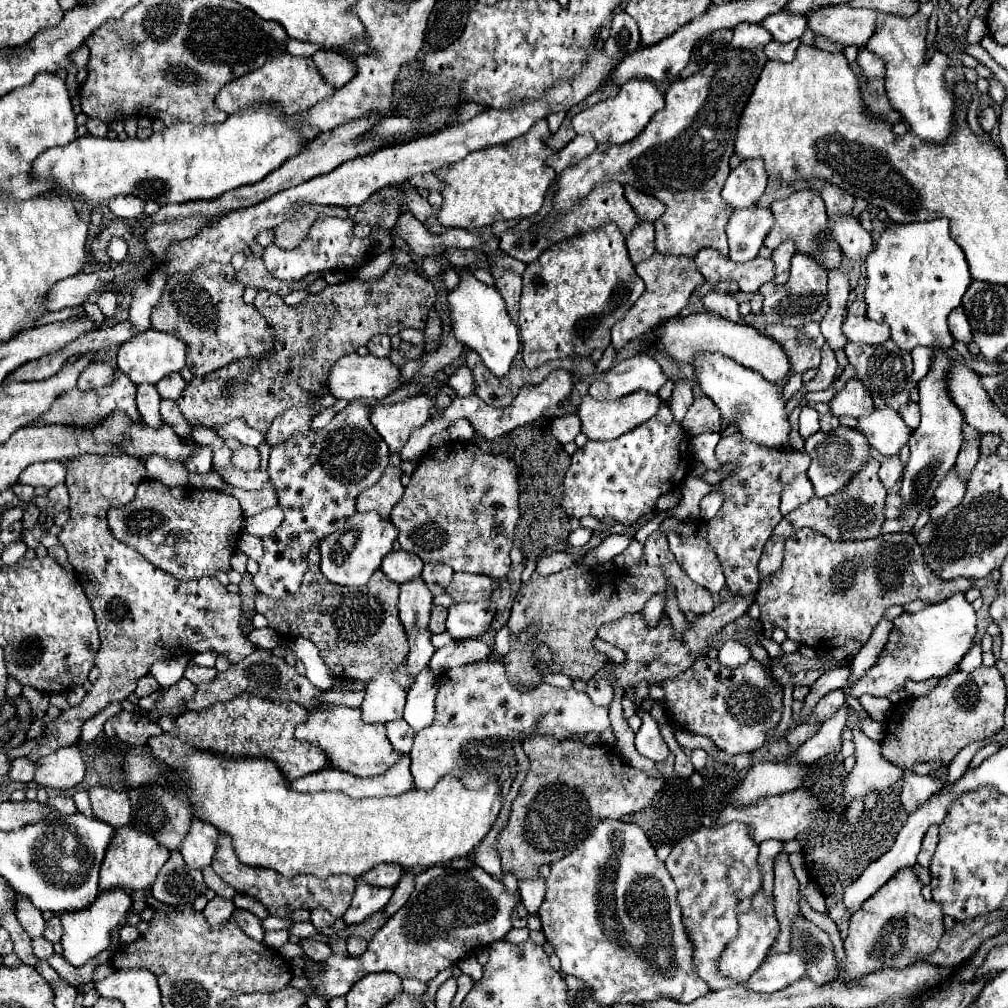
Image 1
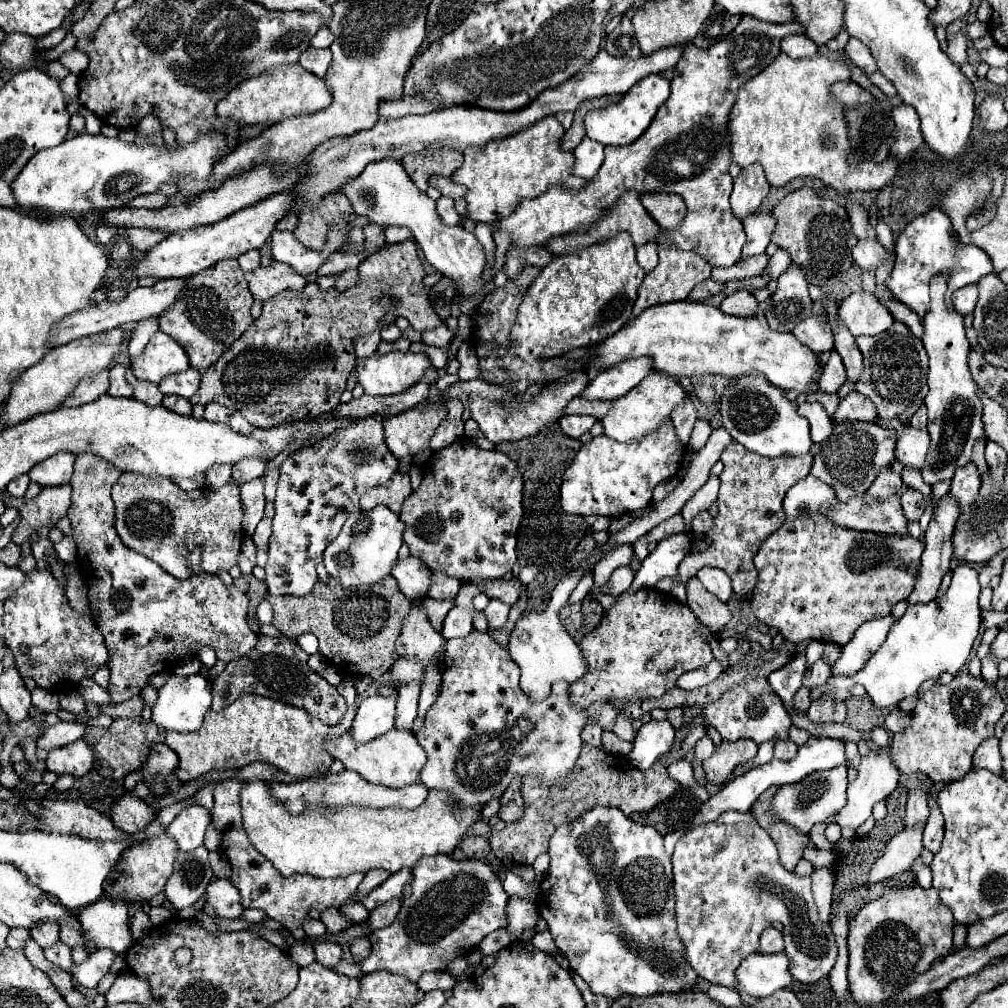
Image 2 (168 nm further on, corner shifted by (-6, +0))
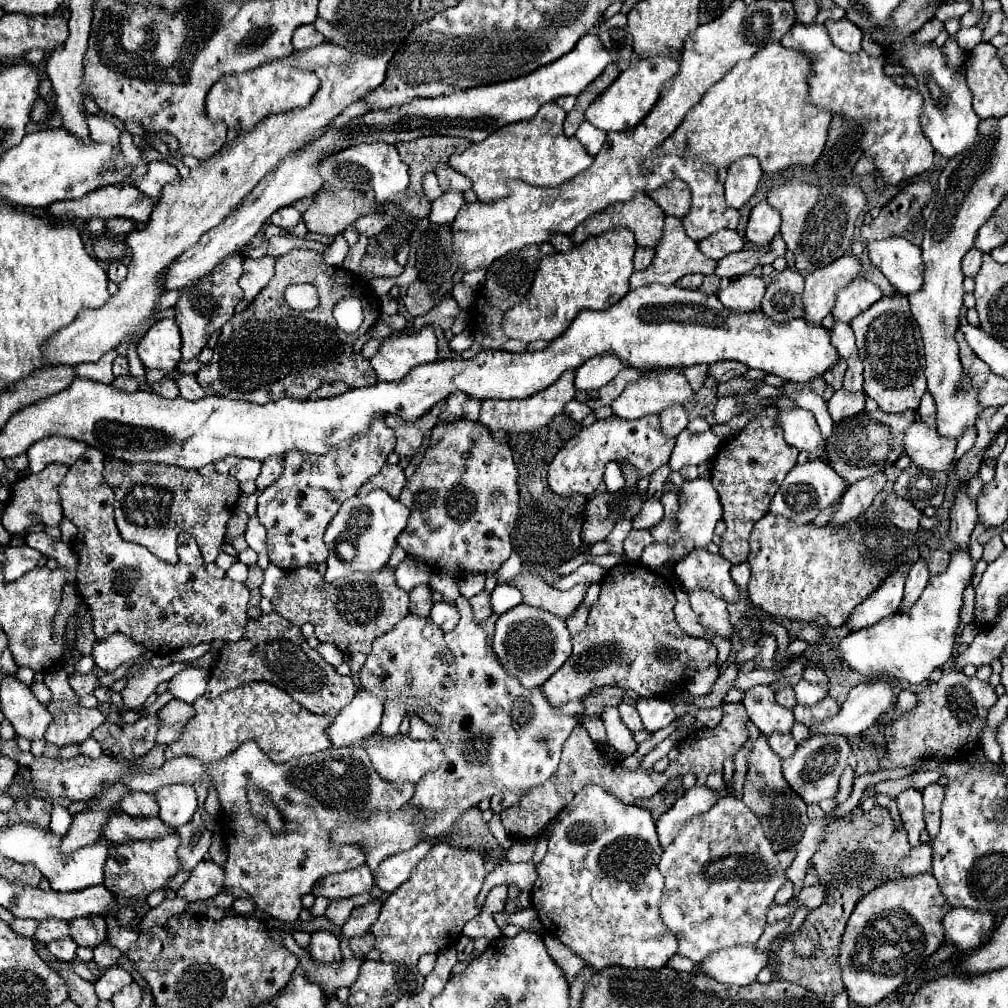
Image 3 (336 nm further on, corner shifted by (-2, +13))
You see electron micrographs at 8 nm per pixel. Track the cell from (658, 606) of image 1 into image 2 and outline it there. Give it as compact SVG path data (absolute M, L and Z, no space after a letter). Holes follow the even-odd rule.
M731 441L727 449L721 455L721 461L725 463L721 479L721 489L717 497L719 513L713 521L711 531L705 535L705 549L695 555L687 555L677 571L675 579L661 579L657 581L655 589L661 593L671 593L675 583L687 583L689 577L693 577L703 565L705 567L717 567L723 569L731 581L733 591L741 597L753 593L757 587L757 569L753 565L753 557L761 549L763 541L775 533L785 523L785 511L783 511L783 497L789 487L805 479L811 471L813 455L797 455L797 457L761 457L753 451L747 451L737 441Z

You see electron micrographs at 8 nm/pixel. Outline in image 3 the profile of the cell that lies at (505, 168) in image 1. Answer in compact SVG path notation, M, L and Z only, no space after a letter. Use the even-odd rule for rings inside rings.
M555 102L543 104L541 110L523 122L513 122L503 128L497 128L483 142L471 144L461 154L453 154L449 164L471 178L473 190L481 202L491 202L507 196L507 178L523 180L533 186L559 186L579 172L587 170L593 164L593 156L587 154L583 144L577 138L567 138L563 134L563 120L567 112Z

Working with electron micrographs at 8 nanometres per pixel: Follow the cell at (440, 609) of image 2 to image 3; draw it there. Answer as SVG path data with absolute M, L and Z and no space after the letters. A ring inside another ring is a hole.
M417 586L417 588L413 588L413 590L409 592L409 600L411 600L409 610L411 610L413 614L423 616L423 618L429 616L429 610L431 610L431 606L433 606L433 600L431 600L431 592L429 592L427 586Z

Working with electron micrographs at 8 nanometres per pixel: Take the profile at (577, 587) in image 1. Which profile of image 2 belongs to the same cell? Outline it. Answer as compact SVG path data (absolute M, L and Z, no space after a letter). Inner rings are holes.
M691 577L685 587L687 587L689 609L697 615L697 619L705 623L709 629L713 629L715 633L721 631L731 619L727 605L717 601L717 597L713 597L709 591L705 591L705 587L697 577Z

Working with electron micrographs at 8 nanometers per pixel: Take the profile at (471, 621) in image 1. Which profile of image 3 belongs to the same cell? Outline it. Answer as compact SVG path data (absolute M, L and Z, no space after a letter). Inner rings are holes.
M435 602L431 608L431 614L429 614L429 620L433 624L437 624L443 632L449 632L457 624L457 610L453 604Z

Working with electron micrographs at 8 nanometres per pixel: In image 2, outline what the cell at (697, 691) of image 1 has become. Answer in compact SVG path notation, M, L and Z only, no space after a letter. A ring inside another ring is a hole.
M755 677L741 685L735 685L733 689L725 691L719 701L709 703L701 709L701 715L705 717L705 723L715 727L725 741L737 741L737 739L751 739L757 745L769 741L769 739L787 739L787 731L791 727L791 719L779 699L779 695L771 689L767 677Z

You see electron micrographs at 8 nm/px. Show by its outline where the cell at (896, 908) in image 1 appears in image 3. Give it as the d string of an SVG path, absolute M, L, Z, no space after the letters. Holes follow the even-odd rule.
M917 874L905 880L887 882L863 896L841 936L839 968L849 1000L873 1006L893 996L915 970L943 944L941 920L951 910L933 874Z

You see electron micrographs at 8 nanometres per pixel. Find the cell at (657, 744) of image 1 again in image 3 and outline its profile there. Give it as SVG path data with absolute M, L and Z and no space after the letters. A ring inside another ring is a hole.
M637 698L635 708L641 714L641 720L645 724L645 730L657 732L671 722L675 722L675 712L673 712L673 702L663 700L663 698Z

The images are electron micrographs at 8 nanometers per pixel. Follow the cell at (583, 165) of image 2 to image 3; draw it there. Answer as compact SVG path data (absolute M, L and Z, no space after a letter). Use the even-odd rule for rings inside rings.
M581 122L581 126L579 126L579 130L577 130L577 134L575 134L579 140L581 140L581 144L587 148L587 152L591 154L591 156L595 156L599 150L601 150L601 146L603 146L603 142L605 142L605 138L607 138L607 134L603 132L603 130L599 130L599 128L595 128L591 122Z

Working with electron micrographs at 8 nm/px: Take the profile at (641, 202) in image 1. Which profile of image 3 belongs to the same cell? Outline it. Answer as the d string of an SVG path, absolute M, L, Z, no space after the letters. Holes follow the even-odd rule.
M671 180L669 184L653 190L649 194L667 216L683 218L691 206L691 190L683 180Z

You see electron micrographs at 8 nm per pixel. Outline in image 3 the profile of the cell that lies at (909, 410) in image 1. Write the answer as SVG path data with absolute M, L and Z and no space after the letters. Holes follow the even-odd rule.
M925 392L925 396L921 398L921 406L919 406L917 412L919 412L921 422L925 422L929 428L935 428L937 410L935 410L935 400L933 400L933 396L929 392Z

